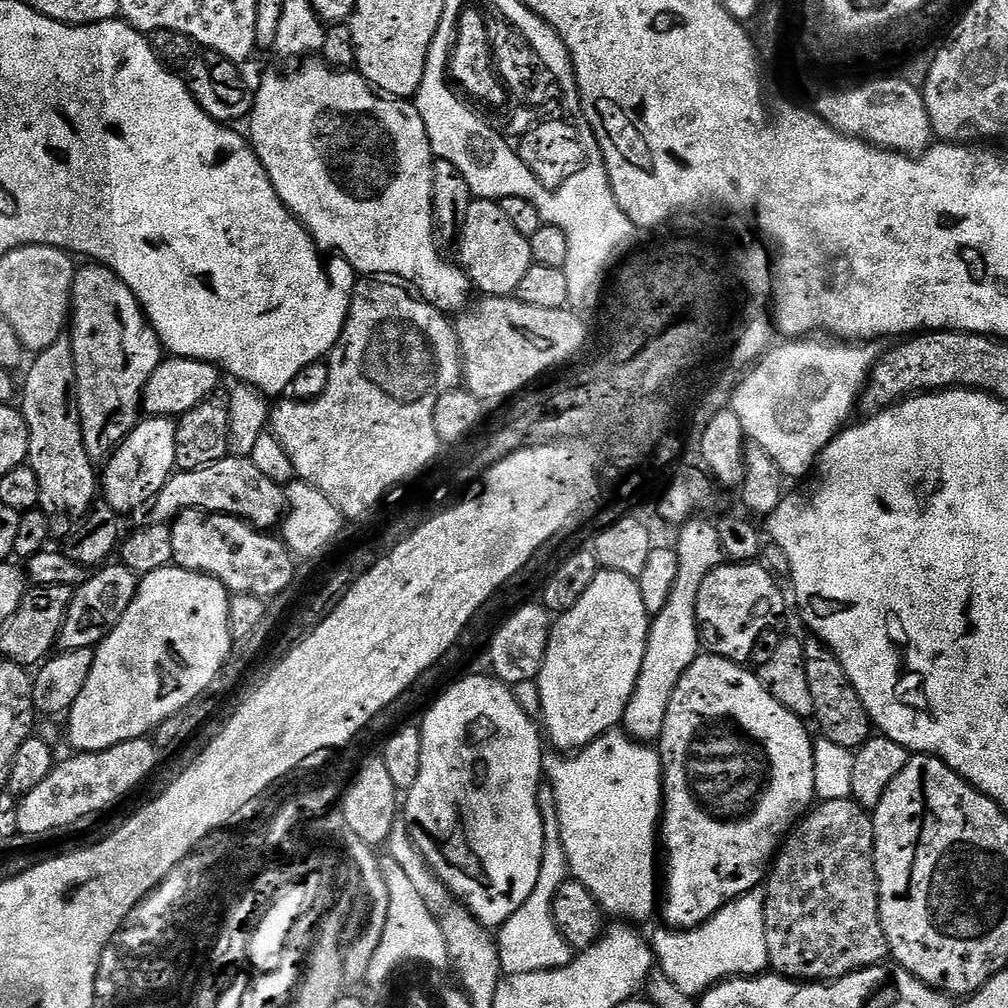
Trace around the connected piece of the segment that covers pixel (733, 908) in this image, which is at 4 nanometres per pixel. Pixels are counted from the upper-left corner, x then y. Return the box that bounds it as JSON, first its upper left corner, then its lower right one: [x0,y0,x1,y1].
[650,887,769,998]

